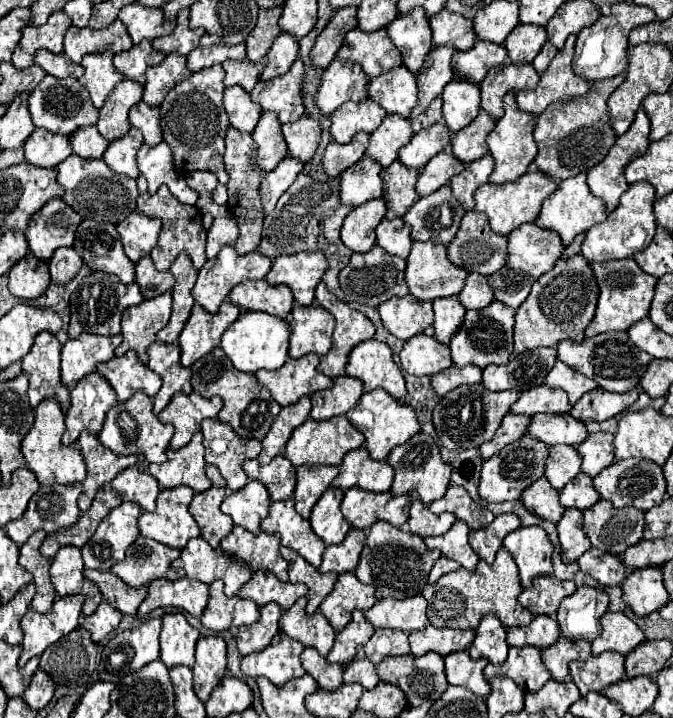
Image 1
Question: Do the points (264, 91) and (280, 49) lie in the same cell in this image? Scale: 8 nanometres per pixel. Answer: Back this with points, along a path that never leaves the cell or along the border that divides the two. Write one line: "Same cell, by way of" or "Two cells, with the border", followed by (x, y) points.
Two cells, with the border (260, 81), (266, 82), (267, 80), (271, 80), (271, 78), (276, 78), (277, 76), (287, 74), (287, 72), (291, 69), (291, 66), (298, 59)

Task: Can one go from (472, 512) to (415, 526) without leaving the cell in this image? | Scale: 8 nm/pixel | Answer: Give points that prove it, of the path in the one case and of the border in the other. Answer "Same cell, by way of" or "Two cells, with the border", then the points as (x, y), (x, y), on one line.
Two cells, with the border (428, 505), (429, 510), (431, 510), (433, 514), (441, 515), (444, 513), (451, 513), (455, 515), (456, 520)

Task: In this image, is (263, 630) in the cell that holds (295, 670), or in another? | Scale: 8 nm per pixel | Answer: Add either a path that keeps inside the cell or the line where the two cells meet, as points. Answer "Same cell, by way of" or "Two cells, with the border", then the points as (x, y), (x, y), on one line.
Two cells, with the border (242, 657), (256, 654), (267, 648), (271, 644), (271, 640), (280, 631)

